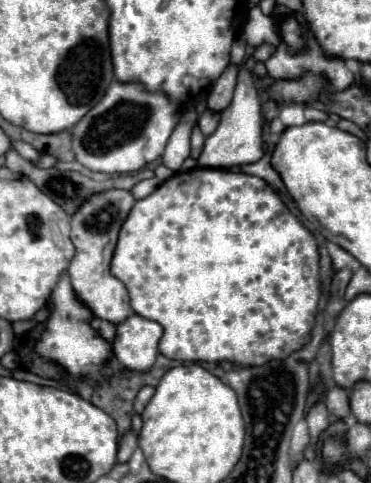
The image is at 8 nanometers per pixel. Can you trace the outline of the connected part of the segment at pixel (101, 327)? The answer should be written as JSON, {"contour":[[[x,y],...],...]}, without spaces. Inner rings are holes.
{"contour":[[[90,319],[90,325],[92,325],[92,329],[98,331],[98,335],[102,339],[106,339],[108,343],[112,343],[114,333],[116,333],[116,327],[114,325],[110,325],[108,321],[102,321],[102,319]]]}

